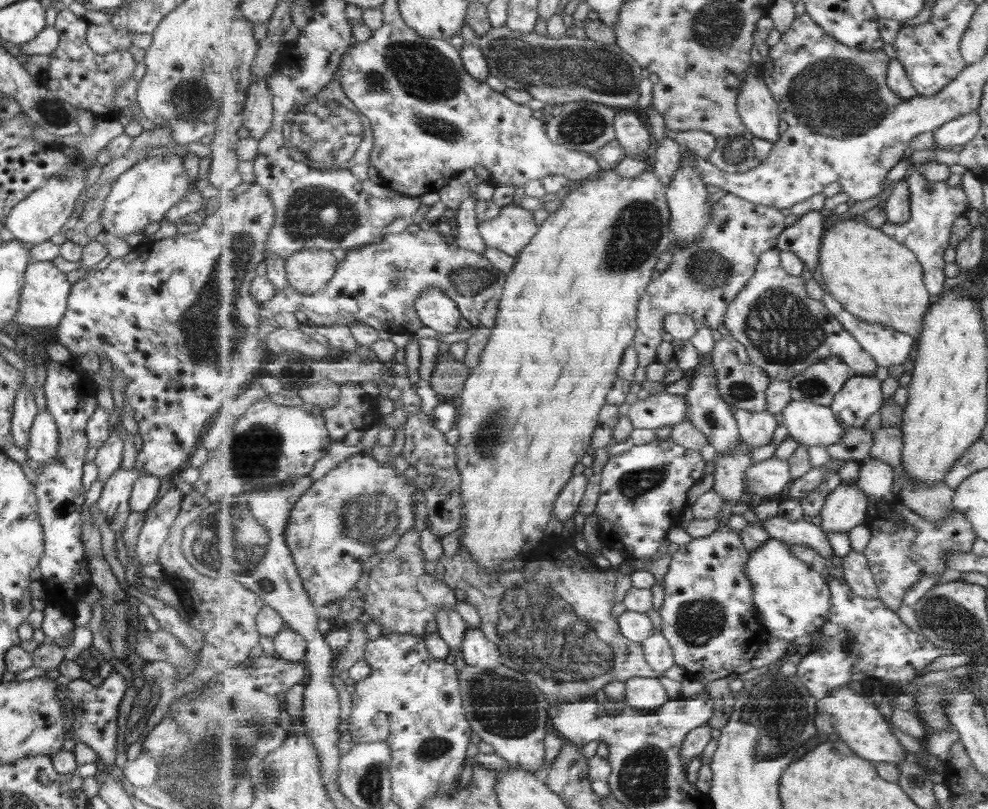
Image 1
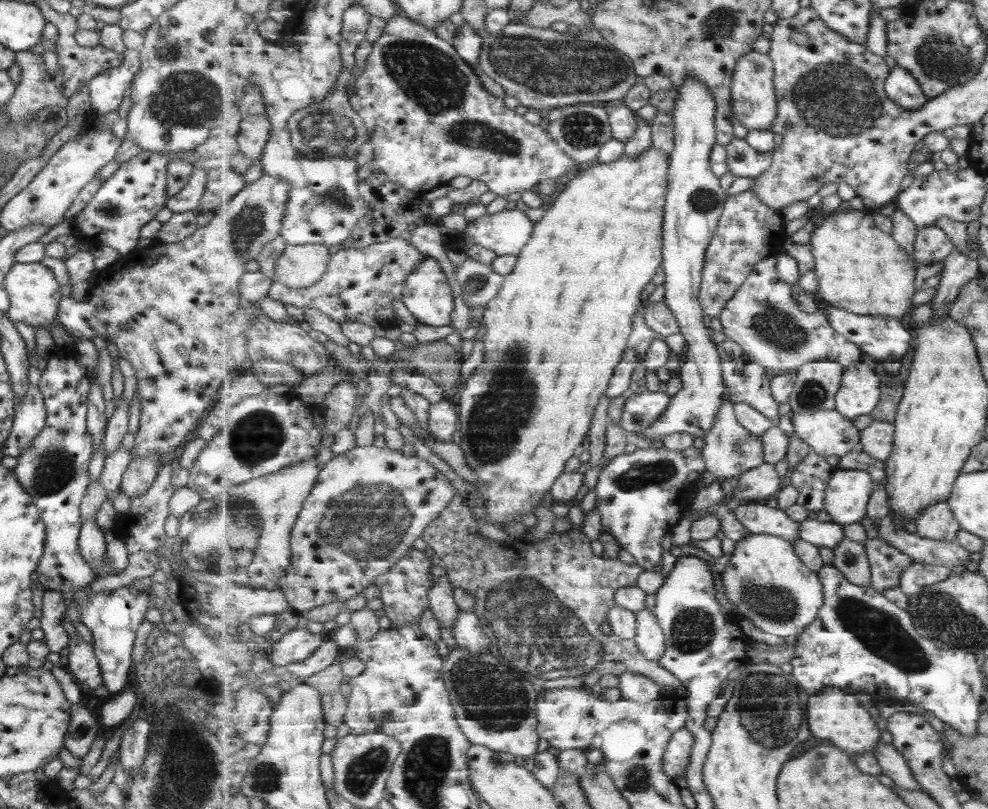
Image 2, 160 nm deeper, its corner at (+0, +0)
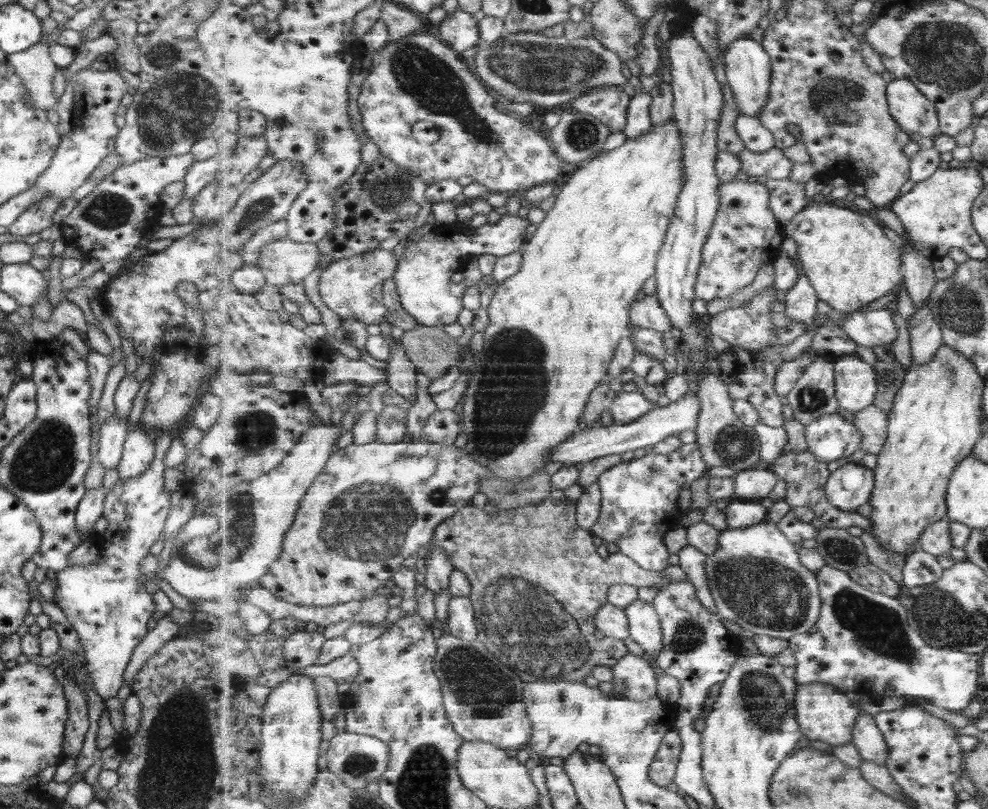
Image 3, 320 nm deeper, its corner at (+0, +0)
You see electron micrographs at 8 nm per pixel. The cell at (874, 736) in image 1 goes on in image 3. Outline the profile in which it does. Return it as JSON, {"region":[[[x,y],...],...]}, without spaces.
{"region":[[[800,684],[795,695],[796,719],[808,740],[822,741],[832,746],[851,744],[855,740],[855,721],[860,717],[856,704],[832,684]]]}

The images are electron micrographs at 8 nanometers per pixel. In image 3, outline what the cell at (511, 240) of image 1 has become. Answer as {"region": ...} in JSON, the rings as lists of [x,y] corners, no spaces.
{"region":[[[516,214],[503,215],[496,224],[486,223],[479,228],[468,228],[451,224],[440,225],[433,229],[427,236],[421,237],[412,245],[407,245],[406,251],[401,256],[401,264],[397,268],[394,281],[398,286],[402,308],[405,309],[414,320],[425,326],[443,327],[445,324],[455,324],[459,314],[465,310],[463,296],[467,286],[462,283],[455,284],[451,278],[457,273],[461,258],[467,254],[476,257],[483,254],[493,254],[500,257],[523,250],[526,244],[525,230],[532,222],[526,218],[520,218]]]}

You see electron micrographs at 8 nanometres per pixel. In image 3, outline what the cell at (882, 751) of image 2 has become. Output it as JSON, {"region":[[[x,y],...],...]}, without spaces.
{"region":[[[861,715],[855,721],[854,731],[855,740],[852,744],[859,749],[864,760],[872,760],[886,766],[889,758],[889,746],[887,746],[883,732],[875,722],[874,716]]]}

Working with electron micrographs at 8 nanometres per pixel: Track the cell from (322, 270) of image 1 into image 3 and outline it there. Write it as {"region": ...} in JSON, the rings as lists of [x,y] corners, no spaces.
{"region":[[[287,236],[263,246],[259,268],[276,287],[297,284],[322,266],[321,257],[315,243],[295,242]]]}

